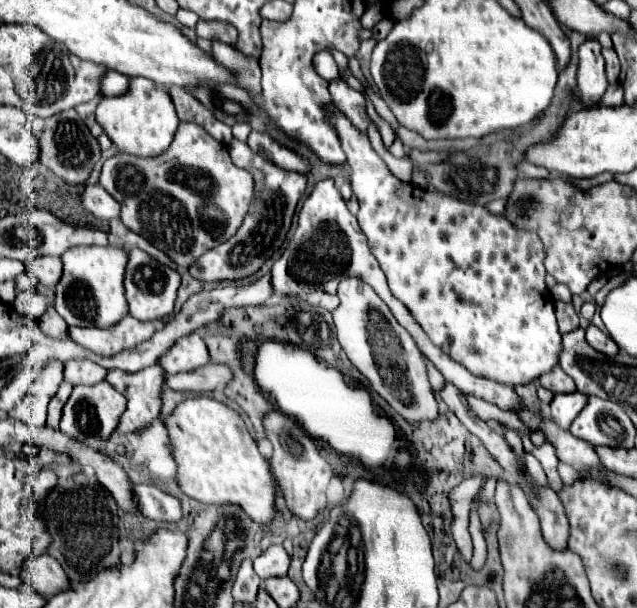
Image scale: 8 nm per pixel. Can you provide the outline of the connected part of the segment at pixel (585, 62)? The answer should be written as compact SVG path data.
M587 38L579 50L579 64L577 64L577 86L587 106L595 104L603 92L607 90L607 76L605 76L605 58L601 54L601 44L595 38Z

